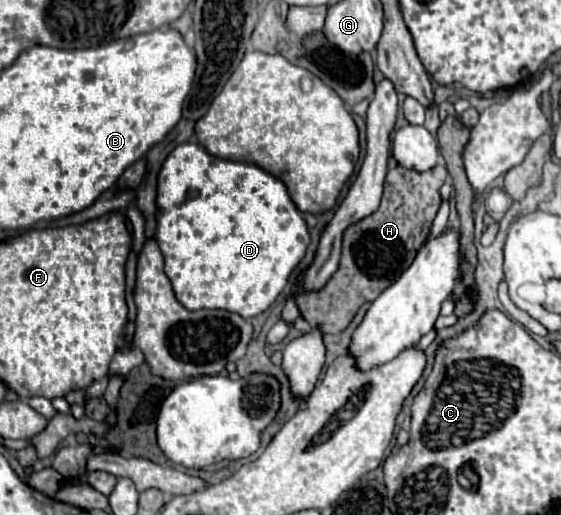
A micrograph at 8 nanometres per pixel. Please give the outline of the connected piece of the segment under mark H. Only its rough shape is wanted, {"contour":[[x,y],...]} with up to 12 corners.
{"contour":[[388,169],[378,211],[344,231],[340,267],[302,317],[342,333],[410,267],[448,171]]}

